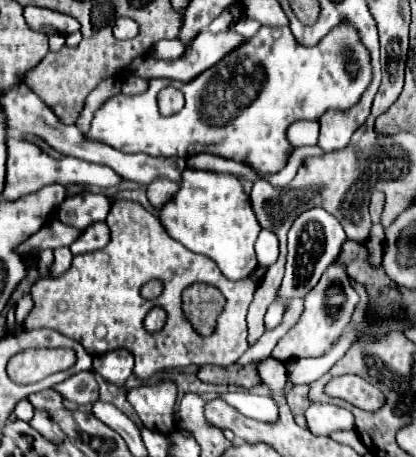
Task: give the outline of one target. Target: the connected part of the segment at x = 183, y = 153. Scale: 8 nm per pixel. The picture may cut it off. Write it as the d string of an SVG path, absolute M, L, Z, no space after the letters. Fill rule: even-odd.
M341 24L331 34L327 34L317 46L301 46L297 44L295 36L289 28L269 28L261 26L257 36L247 40L243 46L227 54L221 62L217 62L213 68L205 70L191 82L175 82L169 78L151 80L149 90L145 94L115 94L113 98L105 100L101 108L95 112L91 120L91 128L85 134L87 140L103 142L113 146L119 152L125 154L149 154L149 156L179 156L189 158L193 154L209 152L221 158L245 162L259 170L261 174L275 174L285 168L293 146L283 144L283 136L287 134L287 128L297 122L299 118L319 118L329 108L351 108L365 88L371 82L371 64L369 64L369 52L361 44L357 32ZM349 62L357 64L357 76L351 78L347 72ZM165 86L175 86L185 94L185 108L177 112L175 116L161 116L157 108L157 94Z

